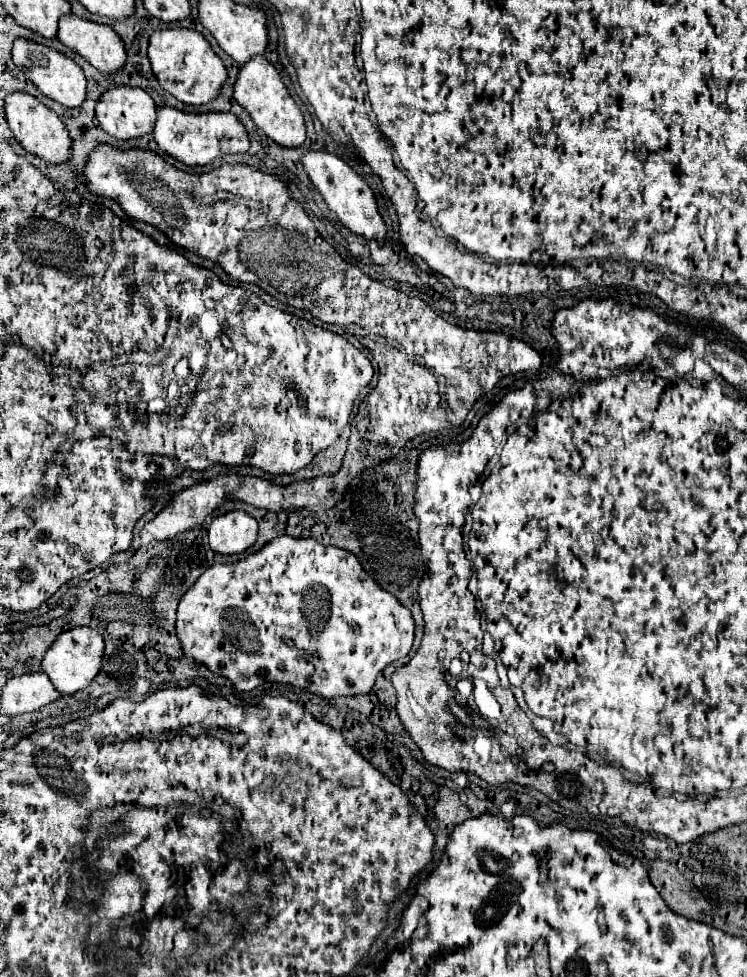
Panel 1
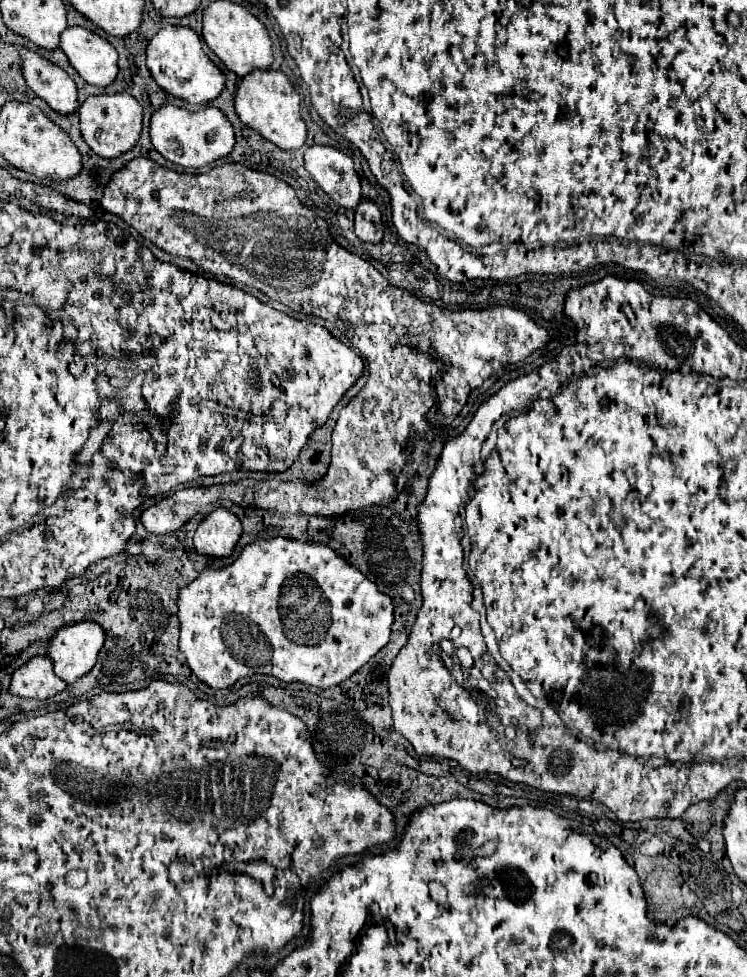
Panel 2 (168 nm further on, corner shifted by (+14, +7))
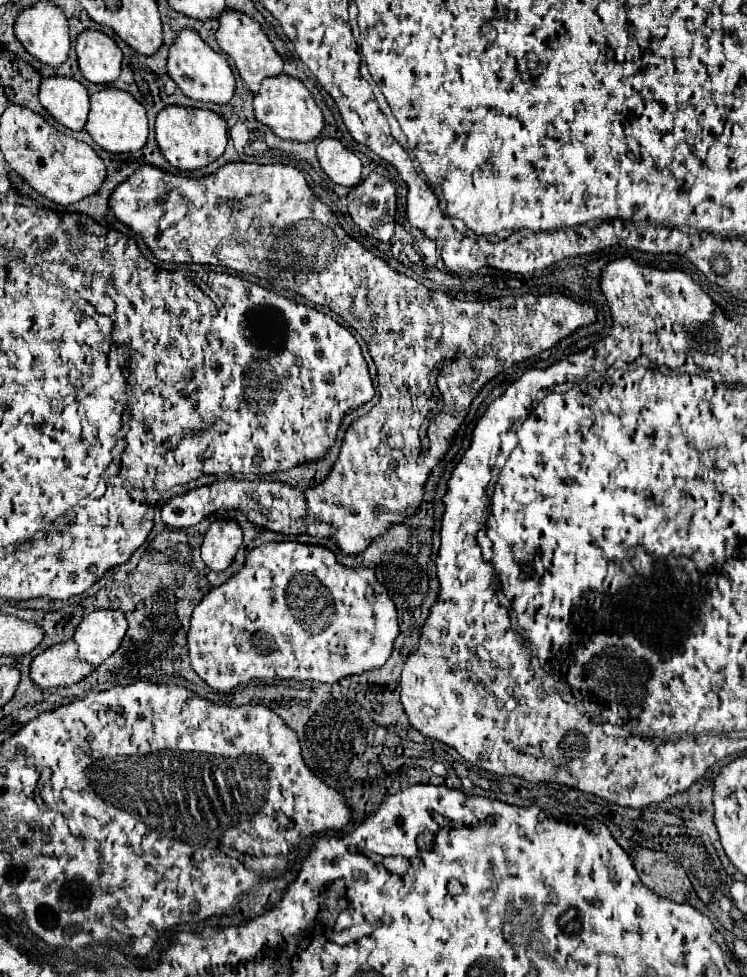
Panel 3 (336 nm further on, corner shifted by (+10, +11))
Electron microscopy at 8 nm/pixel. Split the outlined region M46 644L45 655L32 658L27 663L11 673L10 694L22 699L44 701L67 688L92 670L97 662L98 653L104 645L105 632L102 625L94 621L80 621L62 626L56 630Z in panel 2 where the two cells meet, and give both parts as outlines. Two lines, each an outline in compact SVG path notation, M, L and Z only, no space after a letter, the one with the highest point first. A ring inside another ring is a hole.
M80 621L75 624L62 626L56 630L46 644L46 656L52 661L53 672L67 684L72 684L92 670L97 662L98 653L104 645L105 632L102 625L94 621Z
M40 655L11 673L10 694L22 699L44 701L67 688L67 683L53 672L49 656Z

